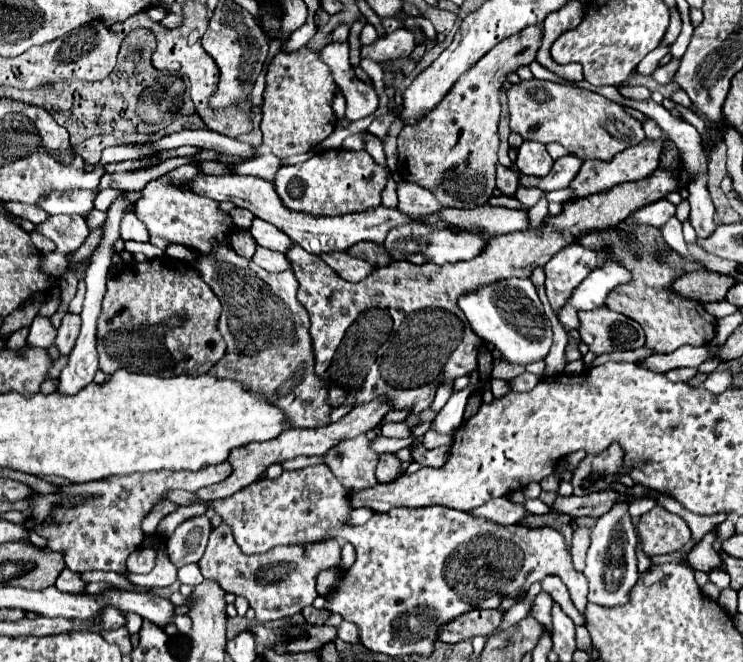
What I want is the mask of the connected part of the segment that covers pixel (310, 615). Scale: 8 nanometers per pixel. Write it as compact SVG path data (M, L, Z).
M308 606L302 610L302 616L306 618L308 624L322 624L324 618L328 618L330 614L328 614L328 610L316 610L314 606Z

